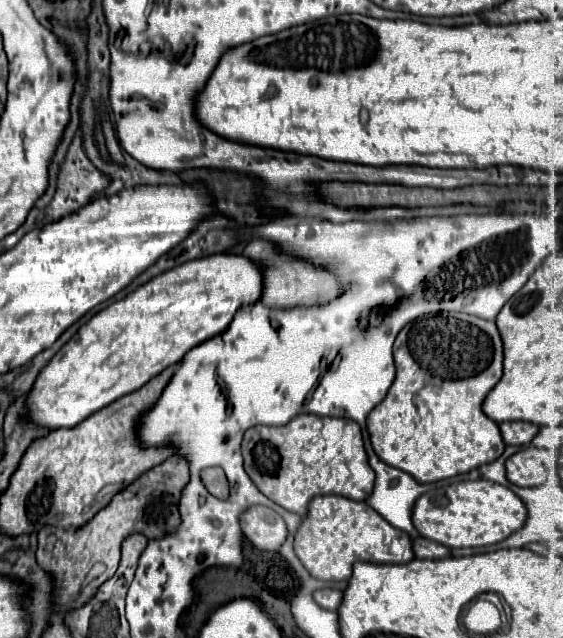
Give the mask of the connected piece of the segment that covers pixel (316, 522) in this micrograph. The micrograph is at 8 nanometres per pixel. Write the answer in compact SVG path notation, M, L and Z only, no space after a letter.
M336 495L310 501L308 515L294 537L294 551L310 575L320 581L348 581L352 565L364 559L374 559L376 563L408 563L414 559L408 533L392 527L368 503Z

